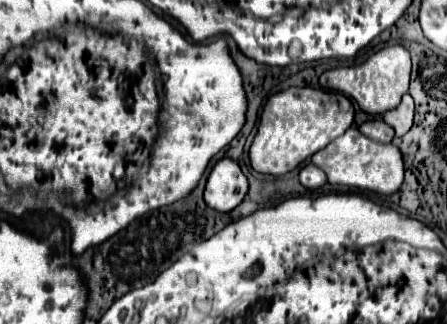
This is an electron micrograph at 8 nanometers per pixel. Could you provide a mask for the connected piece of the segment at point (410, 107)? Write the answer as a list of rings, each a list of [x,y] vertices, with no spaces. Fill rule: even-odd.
[[[404,94],[398,108],[388,110],[384,114],[384,122],[394,128],[396,136],[404,136],[412,128],[412,120],[414,120],[414,100],[410,94]]]

